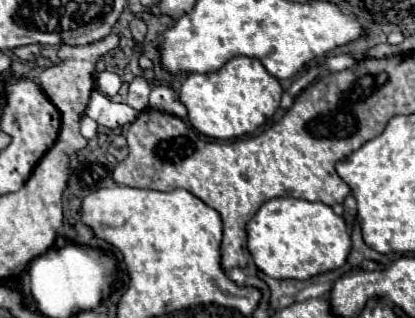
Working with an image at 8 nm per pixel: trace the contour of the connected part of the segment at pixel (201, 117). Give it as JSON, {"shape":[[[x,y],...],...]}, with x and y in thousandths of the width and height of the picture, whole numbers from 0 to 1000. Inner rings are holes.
{"shape":[[[561,179],[528,223],[460,230],[431,280],[431,311],[455,349],[460,393],[518,437],[566,437],[619,412],[672,343],[677,299],[672,255],[614,179]]]}

